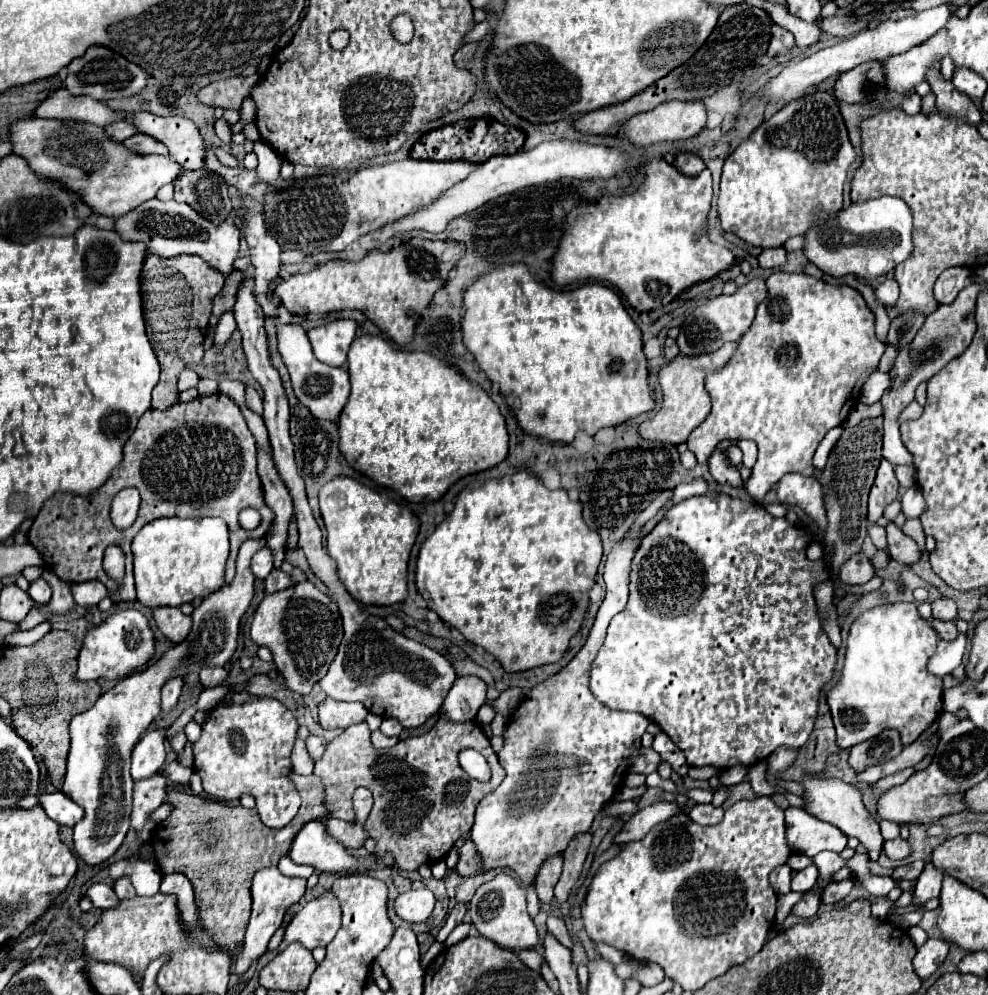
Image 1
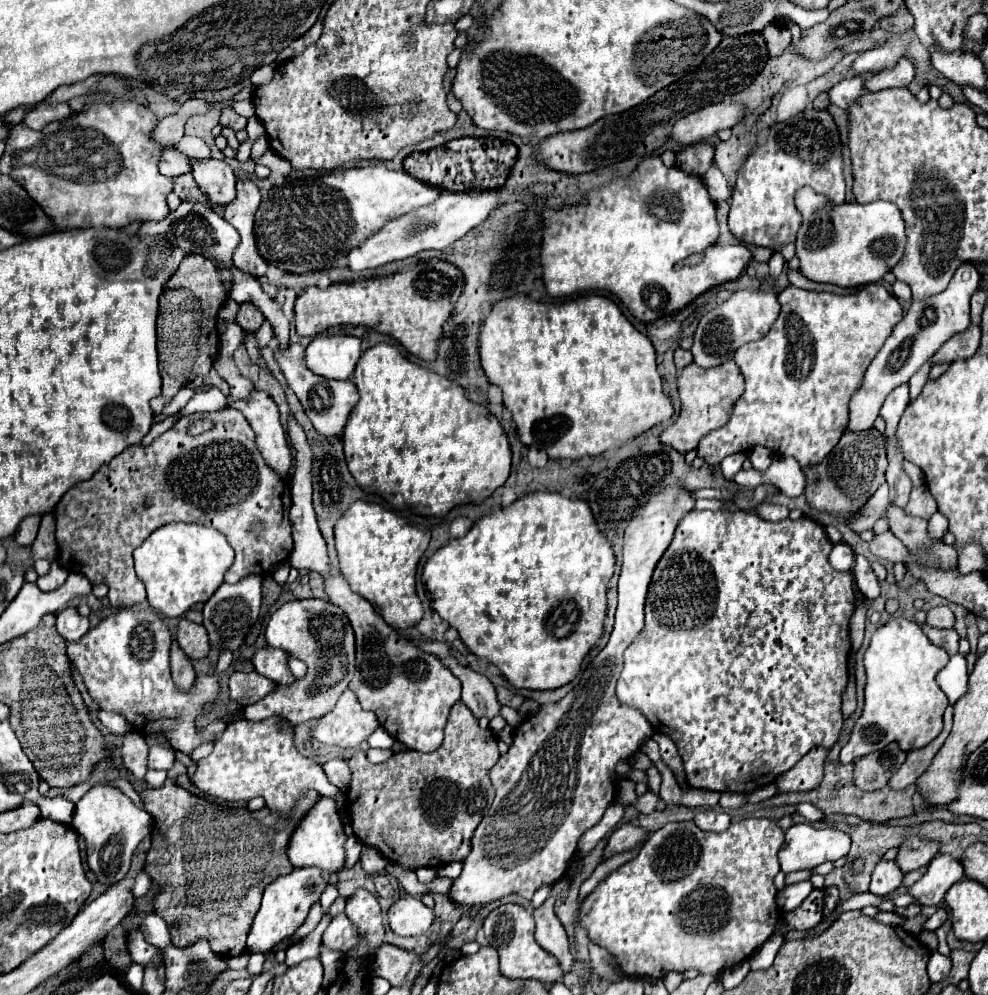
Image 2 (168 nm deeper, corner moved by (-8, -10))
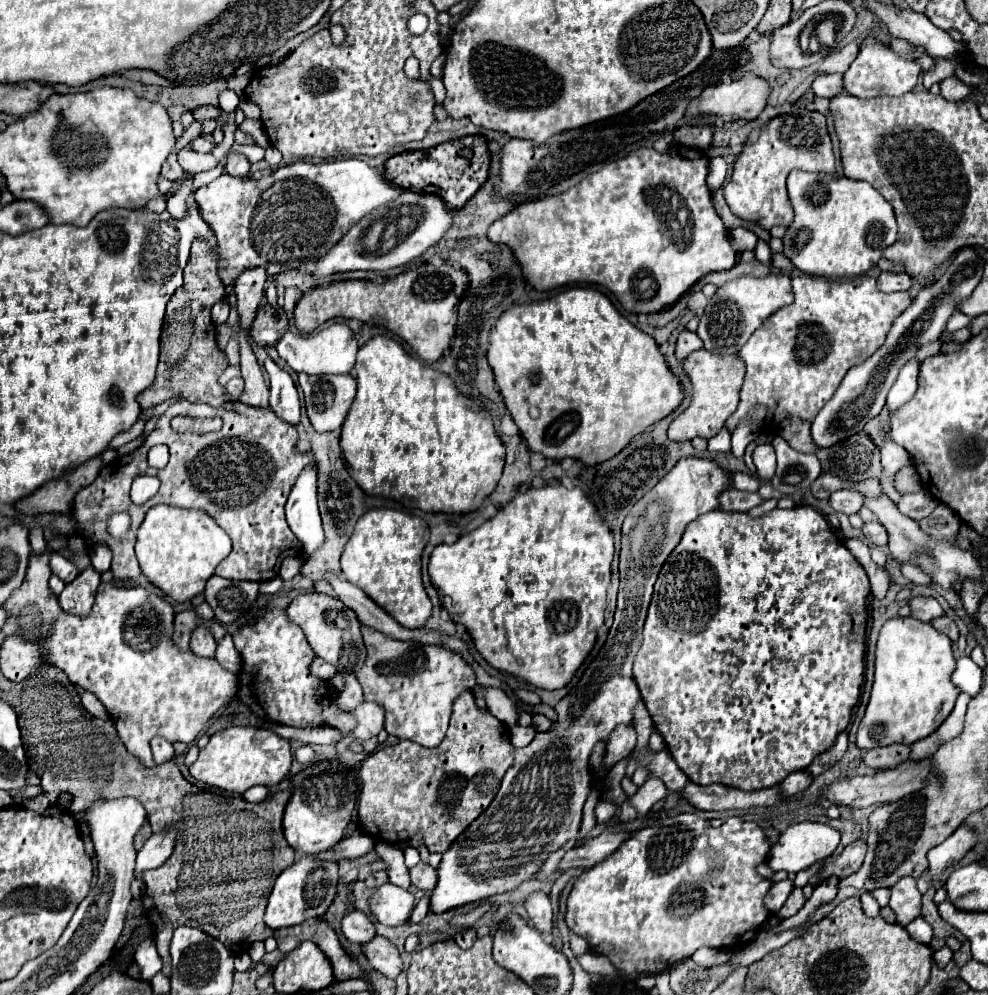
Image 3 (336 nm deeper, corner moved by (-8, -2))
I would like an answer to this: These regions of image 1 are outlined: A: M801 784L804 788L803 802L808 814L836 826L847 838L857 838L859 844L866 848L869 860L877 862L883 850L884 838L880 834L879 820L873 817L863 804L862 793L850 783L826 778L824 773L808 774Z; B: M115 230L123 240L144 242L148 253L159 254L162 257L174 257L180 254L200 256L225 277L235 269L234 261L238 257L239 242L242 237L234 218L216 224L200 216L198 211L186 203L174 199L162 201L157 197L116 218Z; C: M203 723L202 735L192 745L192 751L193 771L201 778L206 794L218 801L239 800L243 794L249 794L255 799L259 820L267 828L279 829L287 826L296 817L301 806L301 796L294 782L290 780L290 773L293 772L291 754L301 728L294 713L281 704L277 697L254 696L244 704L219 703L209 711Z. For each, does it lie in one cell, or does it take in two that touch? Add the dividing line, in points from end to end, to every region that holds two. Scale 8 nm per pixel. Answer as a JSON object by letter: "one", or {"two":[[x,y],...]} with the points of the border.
{"A":"one","B":"one","C":"one"}

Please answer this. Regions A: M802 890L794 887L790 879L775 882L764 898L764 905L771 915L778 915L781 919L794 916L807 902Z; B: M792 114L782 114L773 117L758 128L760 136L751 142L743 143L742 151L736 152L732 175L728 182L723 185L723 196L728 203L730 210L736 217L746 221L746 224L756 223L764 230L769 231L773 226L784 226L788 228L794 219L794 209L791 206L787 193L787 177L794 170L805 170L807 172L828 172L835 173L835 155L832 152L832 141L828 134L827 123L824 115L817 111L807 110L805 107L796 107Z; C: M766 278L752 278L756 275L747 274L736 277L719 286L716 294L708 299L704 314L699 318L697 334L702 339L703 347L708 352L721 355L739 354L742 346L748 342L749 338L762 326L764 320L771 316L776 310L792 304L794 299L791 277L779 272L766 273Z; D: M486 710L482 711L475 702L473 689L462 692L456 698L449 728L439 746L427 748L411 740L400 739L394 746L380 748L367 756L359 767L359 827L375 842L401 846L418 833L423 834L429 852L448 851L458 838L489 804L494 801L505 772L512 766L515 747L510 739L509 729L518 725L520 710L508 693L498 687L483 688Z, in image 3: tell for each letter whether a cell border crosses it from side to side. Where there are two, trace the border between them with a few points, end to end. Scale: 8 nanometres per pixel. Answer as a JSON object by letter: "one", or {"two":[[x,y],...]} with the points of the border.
{"A":{"two":[[795,887],[788,893],[777,914]]},"B":"one","C":"one","D":{"two":[[486,709],[498,719],[509,728]]}}

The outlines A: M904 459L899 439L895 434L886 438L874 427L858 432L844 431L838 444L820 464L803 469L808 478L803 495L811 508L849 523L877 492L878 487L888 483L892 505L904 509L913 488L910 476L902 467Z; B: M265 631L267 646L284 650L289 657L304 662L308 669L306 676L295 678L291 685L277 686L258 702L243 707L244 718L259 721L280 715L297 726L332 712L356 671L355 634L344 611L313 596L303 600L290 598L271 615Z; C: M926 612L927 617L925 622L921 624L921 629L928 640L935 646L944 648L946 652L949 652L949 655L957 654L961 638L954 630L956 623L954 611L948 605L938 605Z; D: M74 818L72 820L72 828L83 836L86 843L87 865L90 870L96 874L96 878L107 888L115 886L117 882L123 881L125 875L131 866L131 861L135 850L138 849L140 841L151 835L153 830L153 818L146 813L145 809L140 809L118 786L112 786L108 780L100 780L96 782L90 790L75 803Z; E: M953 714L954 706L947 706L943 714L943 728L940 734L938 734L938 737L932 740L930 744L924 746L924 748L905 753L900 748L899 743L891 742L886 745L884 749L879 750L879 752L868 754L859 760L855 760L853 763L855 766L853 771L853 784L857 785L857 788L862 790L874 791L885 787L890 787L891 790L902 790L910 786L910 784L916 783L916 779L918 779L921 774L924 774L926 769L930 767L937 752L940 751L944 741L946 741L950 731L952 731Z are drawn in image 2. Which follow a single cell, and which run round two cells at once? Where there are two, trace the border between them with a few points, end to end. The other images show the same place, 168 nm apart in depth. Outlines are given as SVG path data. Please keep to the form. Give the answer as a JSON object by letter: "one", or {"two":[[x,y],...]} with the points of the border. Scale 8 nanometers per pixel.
{"A":{"two":[[887,438],[887,466],[884,473],[886,482]]},"B":"one","C":{"two":[[925,622],[938,628],[953,628]]},"D":"one","E":{"two":[[907,753],[901,766],[887,780],[887,786]]}}

